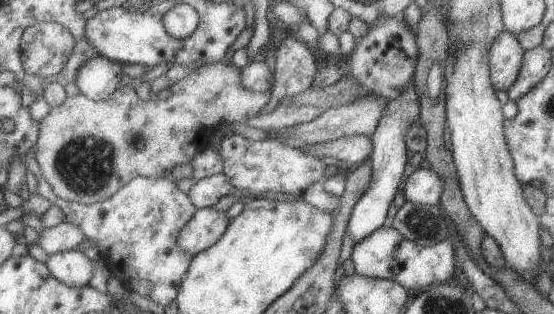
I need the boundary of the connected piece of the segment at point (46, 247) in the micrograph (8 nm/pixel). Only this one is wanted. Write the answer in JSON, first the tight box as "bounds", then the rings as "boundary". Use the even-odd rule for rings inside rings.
{"bounds":[37,220,85,256],"boundary":[[[63,220],[58,225],[39,232],[37,245],[51,256],[55,253],[77,249],[85,238],[85,233],[81,228]]]}

